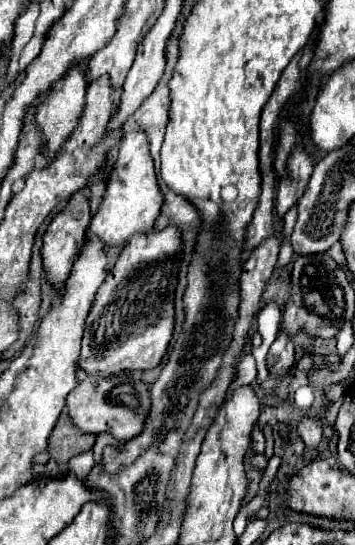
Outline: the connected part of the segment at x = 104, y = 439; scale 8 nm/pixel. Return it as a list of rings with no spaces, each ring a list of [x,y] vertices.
[[[100,434],[100,436],[96,438],[96,444],[94,444],[94,448],[92,448],[96,462],[100,462],[100,458],[102,458],[102,448],[108,446],[108,444],[120,444],[120,442],[114,440],[110,434]]]

